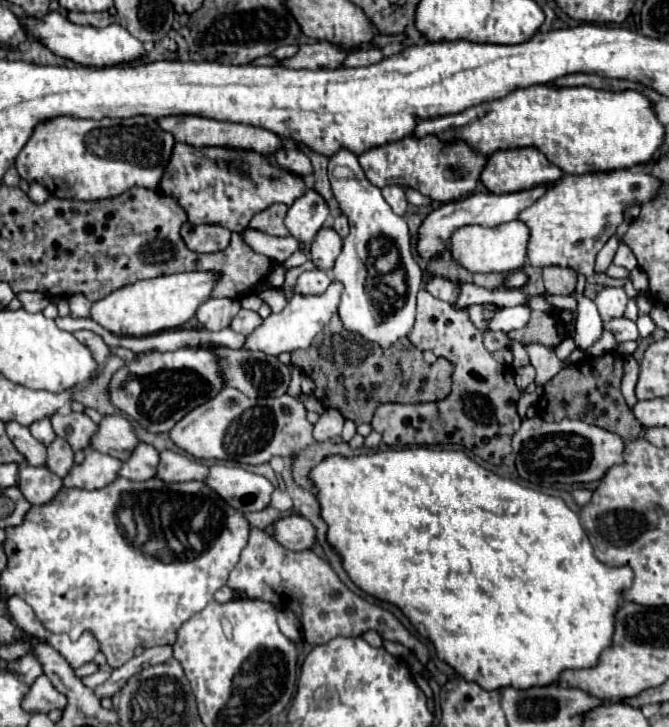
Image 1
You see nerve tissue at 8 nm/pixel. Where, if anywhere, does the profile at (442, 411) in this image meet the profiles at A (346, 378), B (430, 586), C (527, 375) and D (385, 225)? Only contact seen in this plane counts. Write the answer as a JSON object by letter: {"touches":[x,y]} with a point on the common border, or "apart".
{"A":{"touches":[424,402]},"B":{"touches":[407,447]},"C":{"touches":[515,381]},"D":{"touches":[416,311]}}

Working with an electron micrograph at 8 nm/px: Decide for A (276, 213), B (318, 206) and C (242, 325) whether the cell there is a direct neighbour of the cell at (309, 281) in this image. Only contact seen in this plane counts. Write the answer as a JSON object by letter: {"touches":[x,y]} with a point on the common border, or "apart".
{"A":"apart","B":"apart","C":"apart"}

